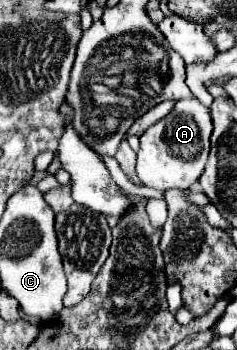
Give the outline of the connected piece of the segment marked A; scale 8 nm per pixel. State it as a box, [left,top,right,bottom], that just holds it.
[136,98,212,192]

